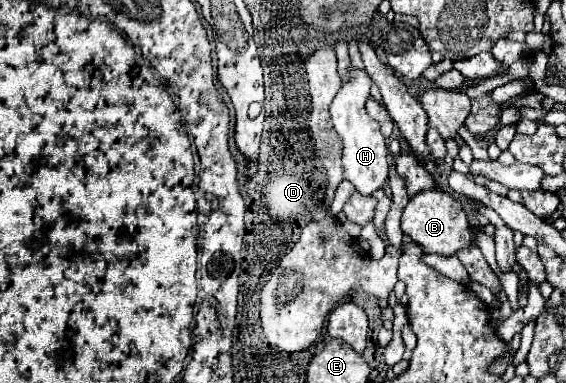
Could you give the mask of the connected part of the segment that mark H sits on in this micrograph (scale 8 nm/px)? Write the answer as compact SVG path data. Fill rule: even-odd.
M350 68L350 82L342 84L338 96L334 98L334 102L330 106L334 128L336 128L338 136L344 140L344 156L342 156L342 164L346 170L344 178L348 182L352 182L360 194L374 194L376 190L384 188L386 180L388 180L386 138L382 136L378 122L372 120L364 108L364 104L370 96L370 86L372 86L372 78L366 74L366 70Z

